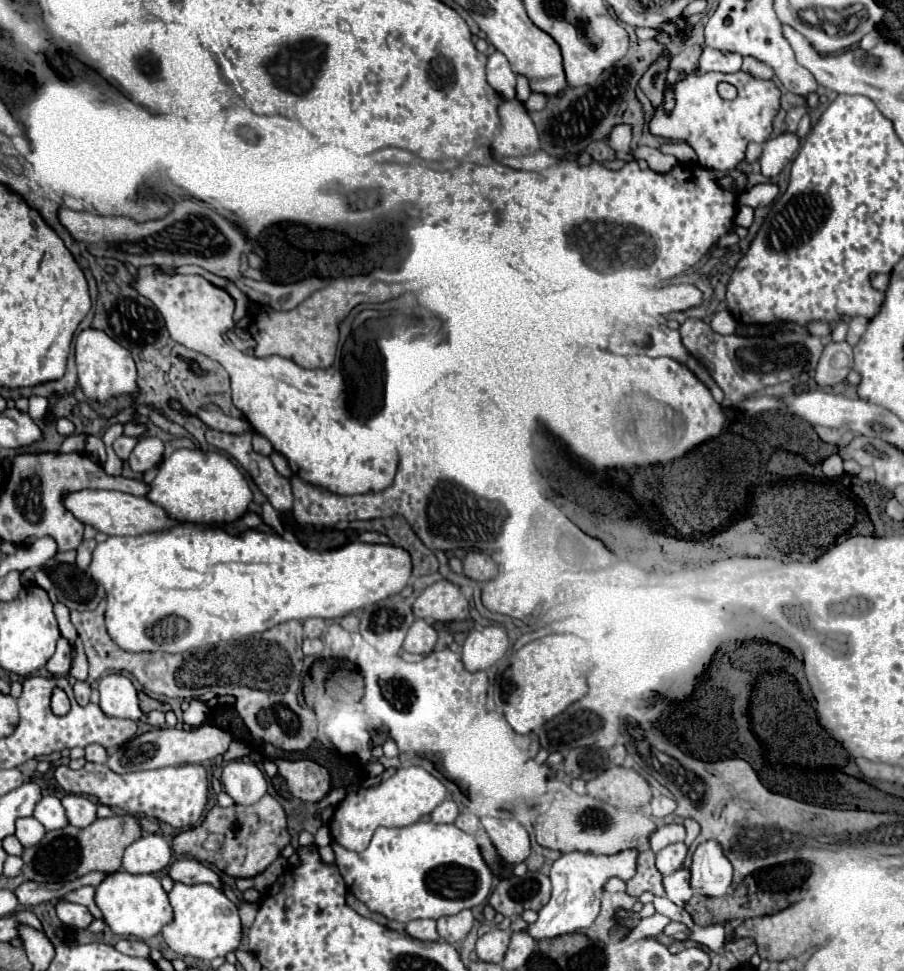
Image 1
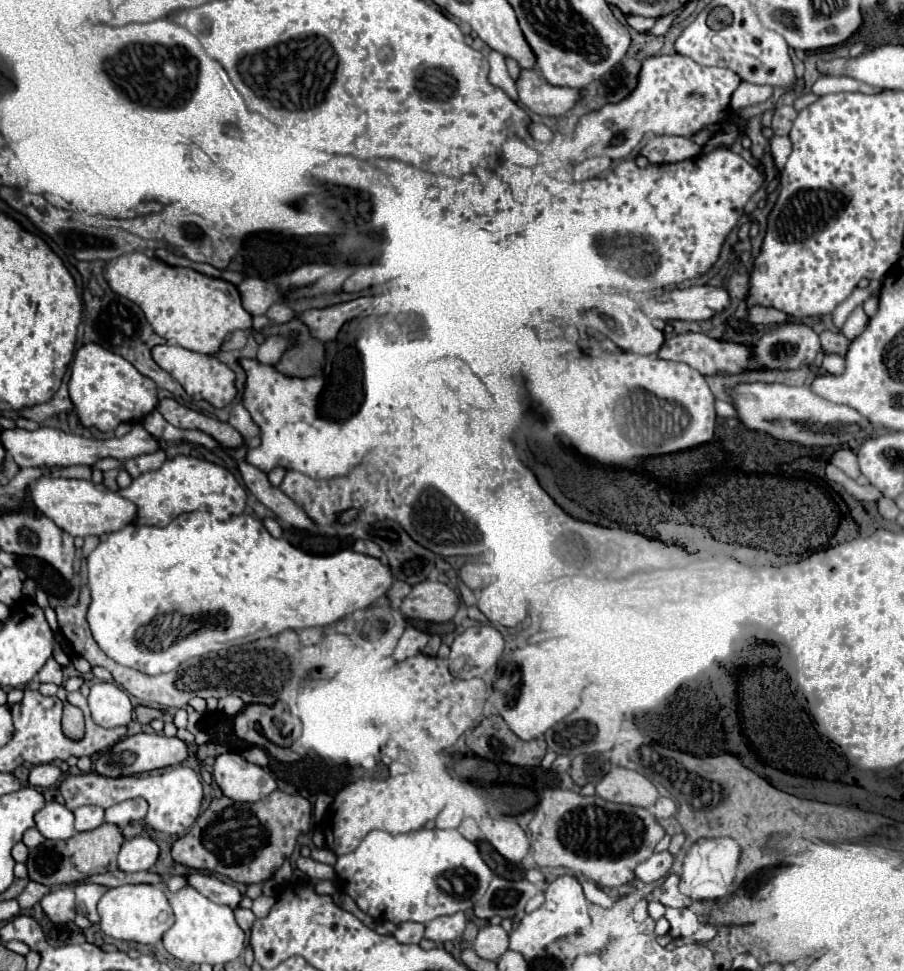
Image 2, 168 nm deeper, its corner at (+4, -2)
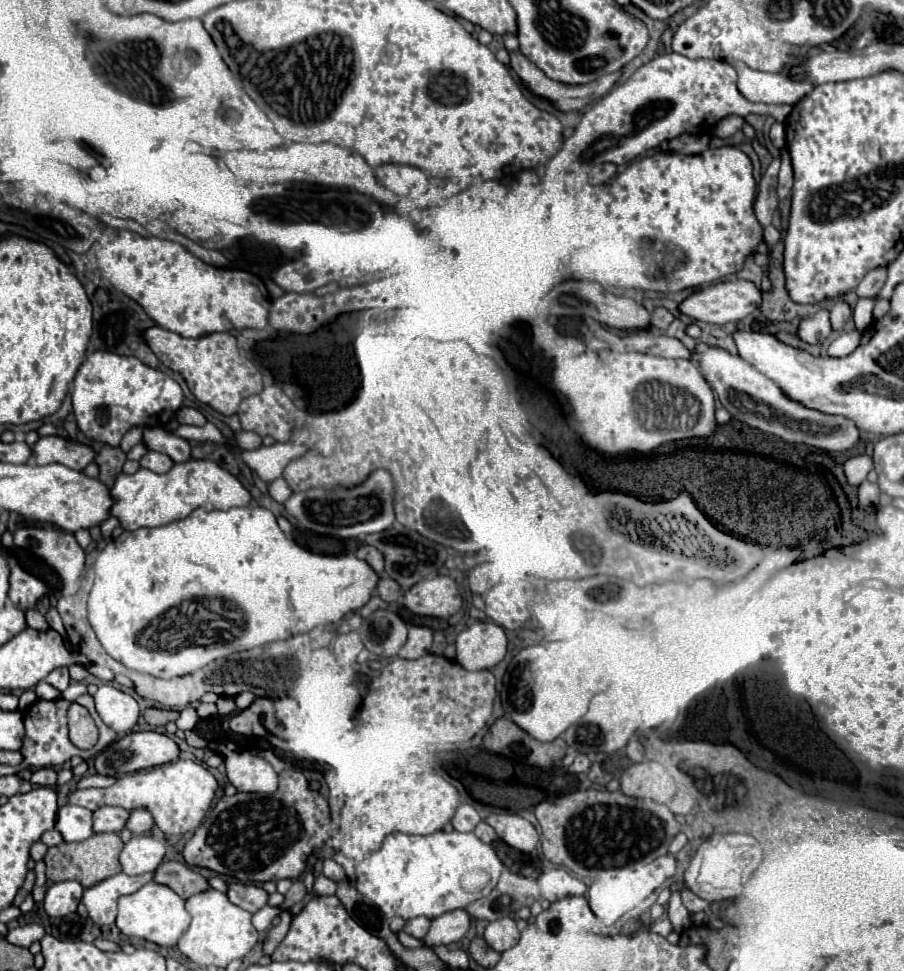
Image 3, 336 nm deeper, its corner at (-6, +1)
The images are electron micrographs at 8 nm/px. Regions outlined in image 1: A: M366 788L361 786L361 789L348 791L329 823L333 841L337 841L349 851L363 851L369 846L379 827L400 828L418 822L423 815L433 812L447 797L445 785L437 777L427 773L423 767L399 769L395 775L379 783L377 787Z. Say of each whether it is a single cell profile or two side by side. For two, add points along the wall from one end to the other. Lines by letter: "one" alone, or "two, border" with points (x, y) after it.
A: one

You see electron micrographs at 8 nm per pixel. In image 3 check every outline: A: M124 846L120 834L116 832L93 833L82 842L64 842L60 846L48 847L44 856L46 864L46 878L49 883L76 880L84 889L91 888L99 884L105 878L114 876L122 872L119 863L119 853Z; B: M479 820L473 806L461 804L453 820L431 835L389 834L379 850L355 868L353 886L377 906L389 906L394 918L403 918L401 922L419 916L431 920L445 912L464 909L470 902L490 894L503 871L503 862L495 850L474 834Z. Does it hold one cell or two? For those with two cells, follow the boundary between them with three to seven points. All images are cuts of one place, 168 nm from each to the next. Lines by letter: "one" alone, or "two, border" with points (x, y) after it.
A: one
B: two, border (451, 820), (450, 823), (458, 831), (473, 832)

